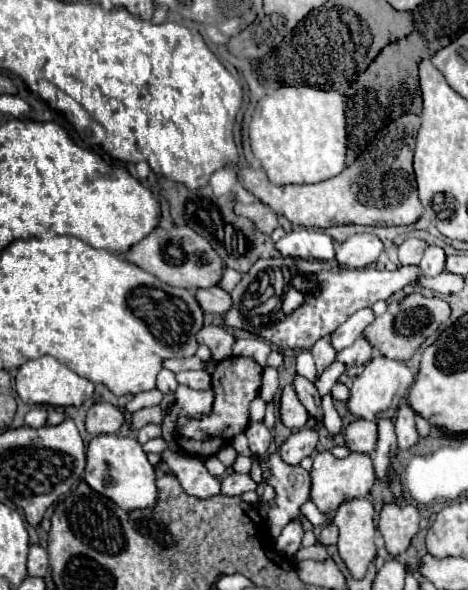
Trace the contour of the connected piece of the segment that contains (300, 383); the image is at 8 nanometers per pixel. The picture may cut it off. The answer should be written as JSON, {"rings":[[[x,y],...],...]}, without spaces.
{"rings":[[[296,375],[296,379],[294,379],[294,389],[296,389],[298,399],[302,401],[302,405],[308,409],[310,417],[314,417],[318,423],[322,423],[322,421],[324,421],[322,403],[320,403],[320,395],[318,395],[318,389],[314,387],[314,383],[310,383],[308,379]]]}

